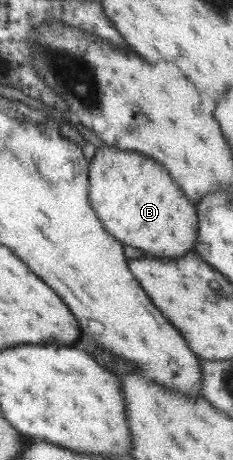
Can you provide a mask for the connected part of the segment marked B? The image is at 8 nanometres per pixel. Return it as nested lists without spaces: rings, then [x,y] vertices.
[[[96,147],[88,161],[88,203],[104,229],[122,245],[146,251],[156,259],[176,259],[193,251],[196,239],[196,213],[194,207],[184,199],[180,189],[168,177],[168,171],[150,161],[150,158],[136,155],[132,151],[118,151],[114,147]]]

